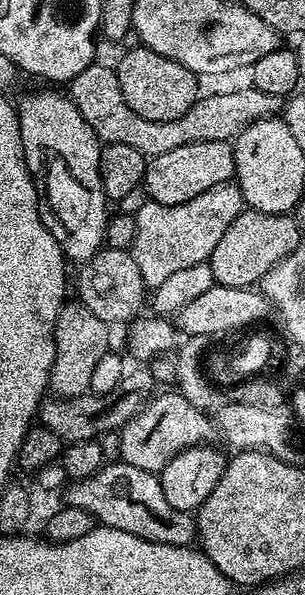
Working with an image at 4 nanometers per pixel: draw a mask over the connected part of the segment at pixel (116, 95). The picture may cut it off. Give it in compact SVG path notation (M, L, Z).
M94 62L78 74L78 78L70 81L70 95L78 106L82 118L90 122L90 130L104 144L125 144L134 146L146 158L167 154L178 146L186 146L190 142L229 142L235 141L236 135L256 120L265 120L268 116L276 116L281 111L281 97L274 94L262 94L262 90L251 86L236 88L233 92L216 92L213 96L201 95L182 118L174 118L174 122L150 122L150 118L142 118L126 106L126 98L122 98L122 86L118 86L115 67L108 68L101 62Z

